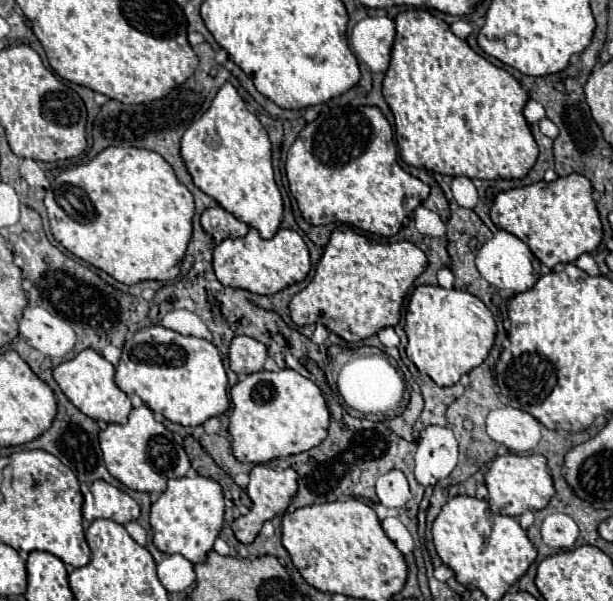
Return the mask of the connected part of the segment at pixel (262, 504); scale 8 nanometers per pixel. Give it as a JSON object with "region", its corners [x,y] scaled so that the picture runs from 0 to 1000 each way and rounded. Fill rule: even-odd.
{"region":[[[418,772],[408,782],[408,805],[405,805],[401,819],[405,819],[405,825],[411,832],[411,845],[408,845],[408,852],[401,859],[392,859],[392,862],[385,862],[378,869],[378,885],[382,885],[382,892],[385,892],[388,902],[408,905],[421,892],[421,885],[424,885],[424,879],[427,879],[427,872],[434,865],[444,865],[447,859],[467,852],[467,845],[473,839],[473,829],[483,822],[483,795],[486,792],[483,792],[483,785],[476,779],[447,782],[440,775]]]}

